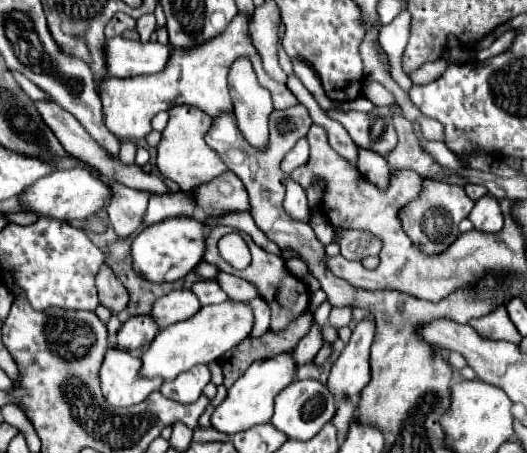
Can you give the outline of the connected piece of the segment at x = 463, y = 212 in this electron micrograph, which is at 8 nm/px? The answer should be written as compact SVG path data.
M423 179L423 187L417 199L411 201L411 205L405 205L401 209L401 225L403 231L411 237L411 241L429 255L443 253L459 235L459 221L463 221L469 211L473 209L473 201L465 195L465 191L457 185L449 185L445 181L437 179Z

